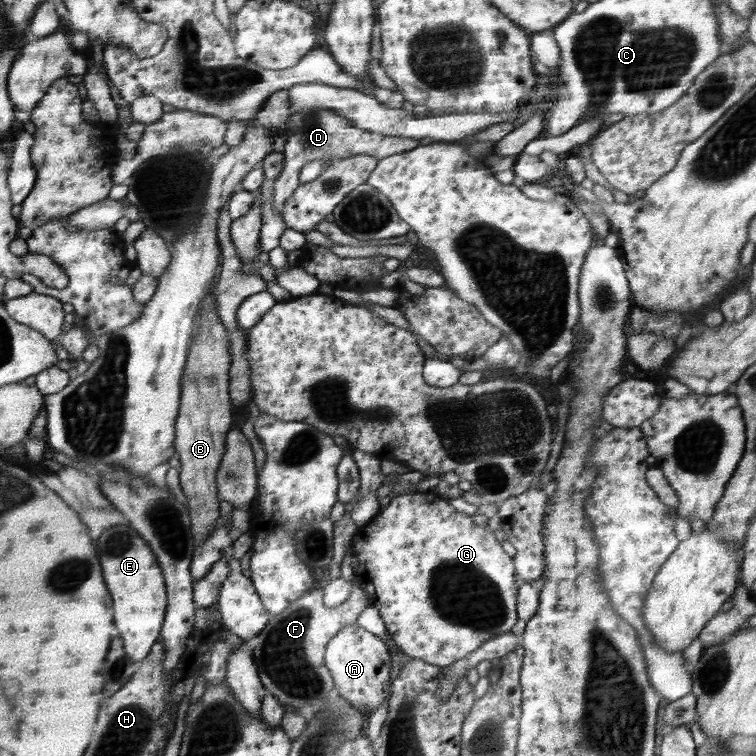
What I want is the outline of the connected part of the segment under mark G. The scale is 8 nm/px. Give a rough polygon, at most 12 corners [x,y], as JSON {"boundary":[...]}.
{"boundary":[[436,489],[351,549],[399,651],[443,667],[516,622],[512,556]]}

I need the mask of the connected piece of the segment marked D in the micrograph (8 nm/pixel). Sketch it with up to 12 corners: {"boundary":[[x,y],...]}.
{"boundary":[[332,109],[294,111],[282,127],[274,209],[309,162],[406,153],[417,138],[375,137]]}

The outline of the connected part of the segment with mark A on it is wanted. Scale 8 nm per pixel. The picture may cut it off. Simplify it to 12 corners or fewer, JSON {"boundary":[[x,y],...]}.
{"boundary":[[357,623],[327,646],[338,693],[370,714],[391,692],[387,646]]}

